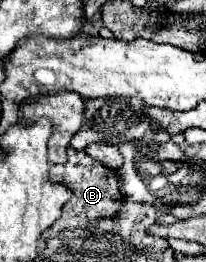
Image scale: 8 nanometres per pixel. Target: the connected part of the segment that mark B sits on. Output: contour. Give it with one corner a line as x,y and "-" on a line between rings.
68,149
68,163
66,165
54,165
52,167
52,181
54,183
64,183
72,189
72,197
64,205
62,215
55,223
42,234
44,241
58,235
65,229
86,229
90,227
90,221
94,219
104,219
104,217
114,217
124,203
124,197
118,189
118,177
112,169
104,167
100,161
92,159
84,151

